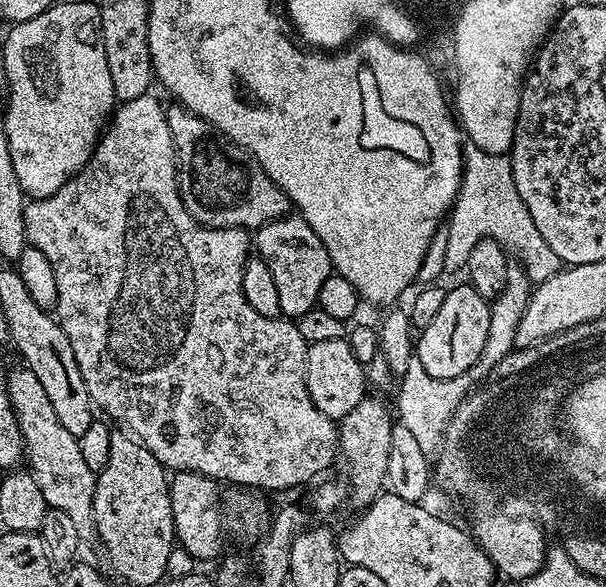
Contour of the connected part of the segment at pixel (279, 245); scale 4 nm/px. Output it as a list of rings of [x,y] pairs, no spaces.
[[[290,213],[256,228],[255,251],[267,269],[271,269],[279,292],[279,309],[284,318],[296,321],[317,306],[319,291],[327,277],[334,274],[334,269],[323,241],[315,237],[315,229],[311,229],[305,219]]]

